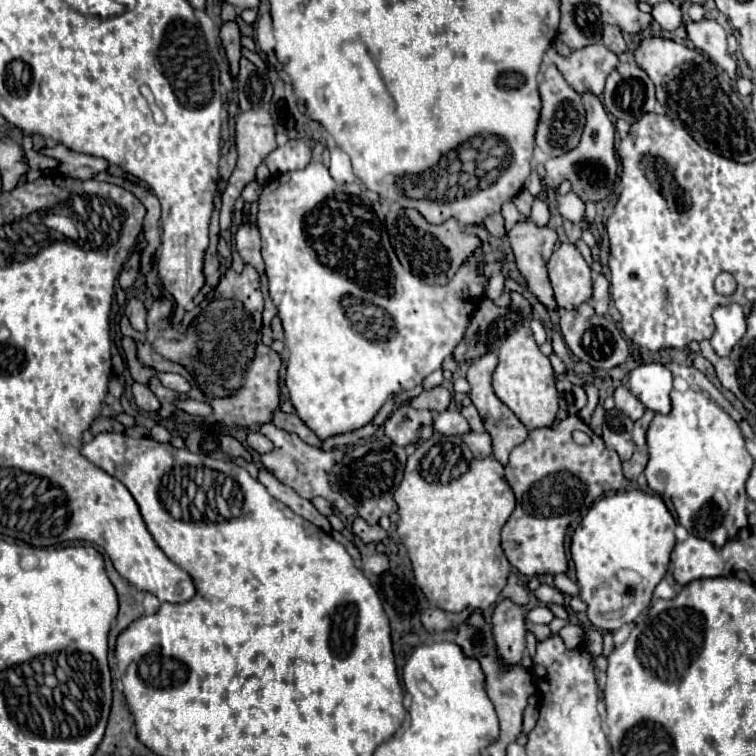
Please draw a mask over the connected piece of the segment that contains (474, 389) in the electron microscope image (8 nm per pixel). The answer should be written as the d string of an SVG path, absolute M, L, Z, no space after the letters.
M491 353L491 355L483 355L483 359L475 359L475 363L471 363L471 367L469 367L469 371L467 371L467 381L469 381L469 385L471 385L471 401L473 401L473 405L477 407L477 411L479 411L479 417L481 417L481 421L483 421L483 427L485 427L485 431L491 435L491 439L493 439L493 457L501 463L501 465L505 465L507 463L507 459L509 459L509 453L513 451L513 447L517 447L517 445L521 445L525 439L527 439L527 429L525 429L525 425L515 417L515 413L507 407L507 405L503 405L499 399L497 399L497 395L493 393L493 389L491 389L491 375L493 375L493 371L495 371L495 367L497 367L497 357Z

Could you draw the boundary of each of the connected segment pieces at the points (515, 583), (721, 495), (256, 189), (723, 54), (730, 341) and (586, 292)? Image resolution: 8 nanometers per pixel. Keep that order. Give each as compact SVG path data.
M515 573L509 575L507 585L505 585L505 589L501 591L501 597L513 599L517 605L525 605L525 603L527 603L527 591L525 591L525 587L521 585L521 581L517 579Z
M693 388L674 389L671 403L671 413L657 413L647 429L649 463L645 477L649 489L673 501L679 523L691 535L723 547L731 529L747 527L745 481L753 459L745 449L739 425L709 395Z
M251 181L251 183L249 183L245 189L243 189L241 197L243 197L245 201L253 203L253 201L257 201L257 199L259 199L259 193L261 193L261 185L259 185L257 181Z
M701 19L701 21L687 21L685 23L687 35L693 45L703 51L715 65L723 67L729 77L735 77L735 59L727 53L727 37L723 27L717 21Z
M729 303L713 311L713 321L715 333L709 339L711 347L717 355L727 355L727 351L731 351L731 347L745 335L745 313L741 305Z
M561 243L553 251L547 271L559 309L575 309L591 299L591 269L573 243Z

